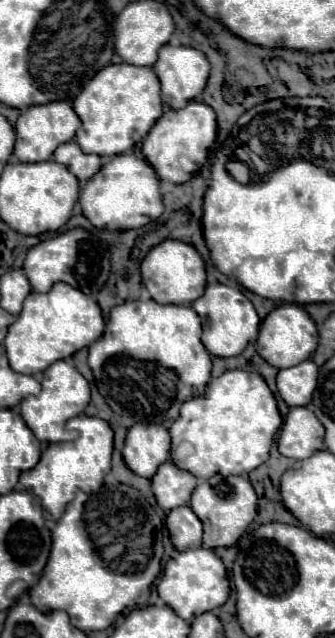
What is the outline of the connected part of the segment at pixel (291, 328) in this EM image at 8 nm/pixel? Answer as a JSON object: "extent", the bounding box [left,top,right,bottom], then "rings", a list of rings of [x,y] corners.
{"extent":[255,303,317,369],"rings":[[[285,303],[275,307],[261,323],[261,331],[259,331],[259,339],[255,343],[257,353],[273,367],[277,369],[285,369],[285,367],[293,367],[305,359],[309,359],[313,355],[317,347],[317,327],[313,323],[313,319],[309,317],[309,313],[301,307],[301,305],[293,305],[293,303]]]}

